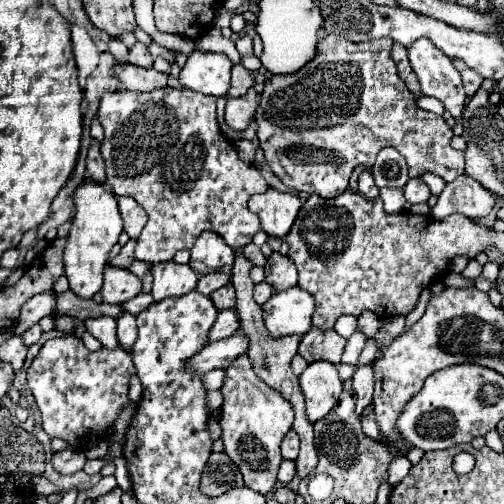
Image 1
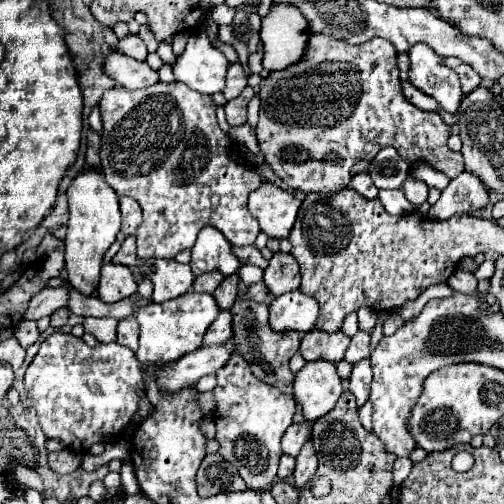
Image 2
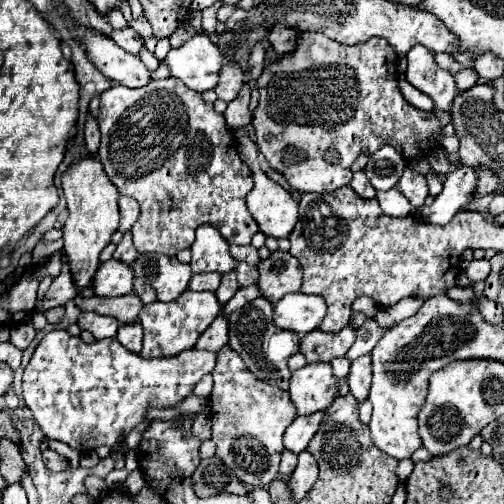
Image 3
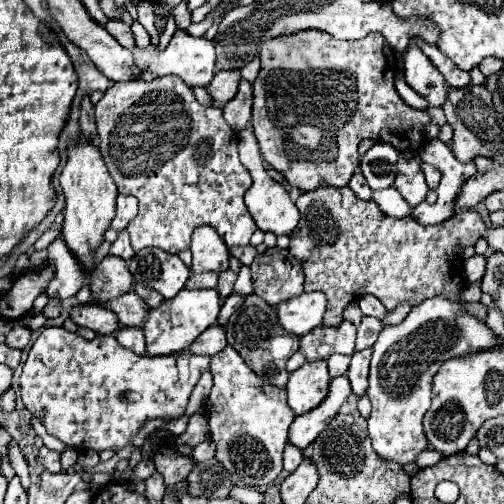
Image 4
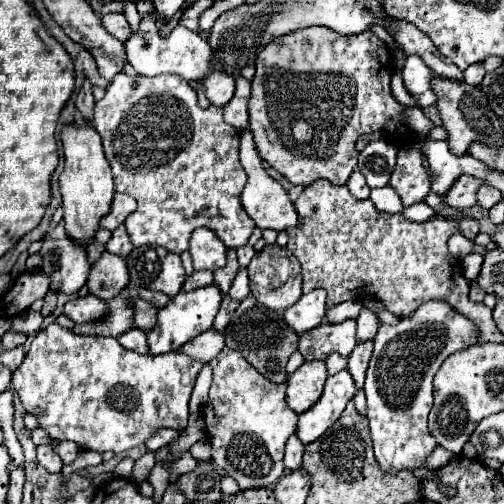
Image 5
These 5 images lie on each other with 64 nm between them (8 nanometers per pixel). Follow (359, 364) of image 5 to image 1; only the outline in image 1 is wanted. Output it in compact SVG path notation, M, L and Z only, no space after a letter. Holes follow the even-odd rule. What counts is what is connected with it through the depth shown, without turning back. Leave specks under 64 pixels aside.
M366 364L366 366L358 366L354 376L352 376L352 388L358 396L358 402L356 402L356 414L360 414L372 400L372 390L374 390L374 372L372 372L372 366Z

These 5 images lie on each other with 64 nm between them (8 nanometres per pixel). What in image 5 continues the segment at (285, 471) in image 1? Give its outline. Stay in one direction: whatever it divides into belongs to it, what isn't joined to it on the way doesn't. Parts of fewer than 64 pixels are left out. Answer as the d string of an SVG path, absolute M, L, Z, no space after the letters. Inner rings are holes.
M292 434L286 442L284 466L288 470L298 470L302 464L302 454L304 454L304 444L300 442L300 438L296 434Z

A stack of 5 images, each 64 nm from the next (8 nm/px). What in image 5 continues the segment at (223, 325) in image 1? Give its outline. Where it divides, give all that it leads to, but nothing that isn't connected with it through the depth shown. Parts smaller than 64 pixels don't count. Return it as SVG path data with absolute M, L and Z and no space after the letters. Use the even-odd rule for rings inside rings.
M208 330L196 336L192 342L180 346L178 352L184 352L186 356L200 362L210 362L222 348L224 348L224 336L218 334L216 330Z

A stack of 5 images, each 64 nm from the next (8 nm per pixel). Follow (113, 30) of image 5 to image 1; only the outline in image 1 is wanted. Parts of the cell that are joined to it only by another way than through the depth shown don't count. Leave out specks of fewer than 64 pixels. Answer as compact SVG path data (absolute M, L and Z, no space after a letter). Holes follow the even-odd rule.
M136 42L130 50L128 50L128 60L132 62L132 64L136 64L136 66L152 66L152 62L154 62L154 58L150 56L150 52L148 52L148 48L144 46L144 44L140 44L140 42Z

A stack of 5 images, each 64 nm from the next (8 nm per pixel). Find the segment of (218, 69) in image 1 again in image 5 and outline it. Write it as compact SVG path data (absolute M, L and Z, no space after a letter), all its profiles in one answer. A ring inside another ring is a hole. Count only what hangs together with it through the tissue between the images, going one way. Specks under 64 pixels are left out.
M156 10L142 16L138 30L132 32L130 38L124 42L124 50L126 50L128 62L134 66L136 74L142 74L142 76L178 74L184 80L198 80L198 78L206 78L210 74L210 68L208 68L208 58L212 54L210 44L204 38L200 38L196 32L182 28L182 26L172 30L172 34L168 38L162 38L158 34L158 26L156 26Z

